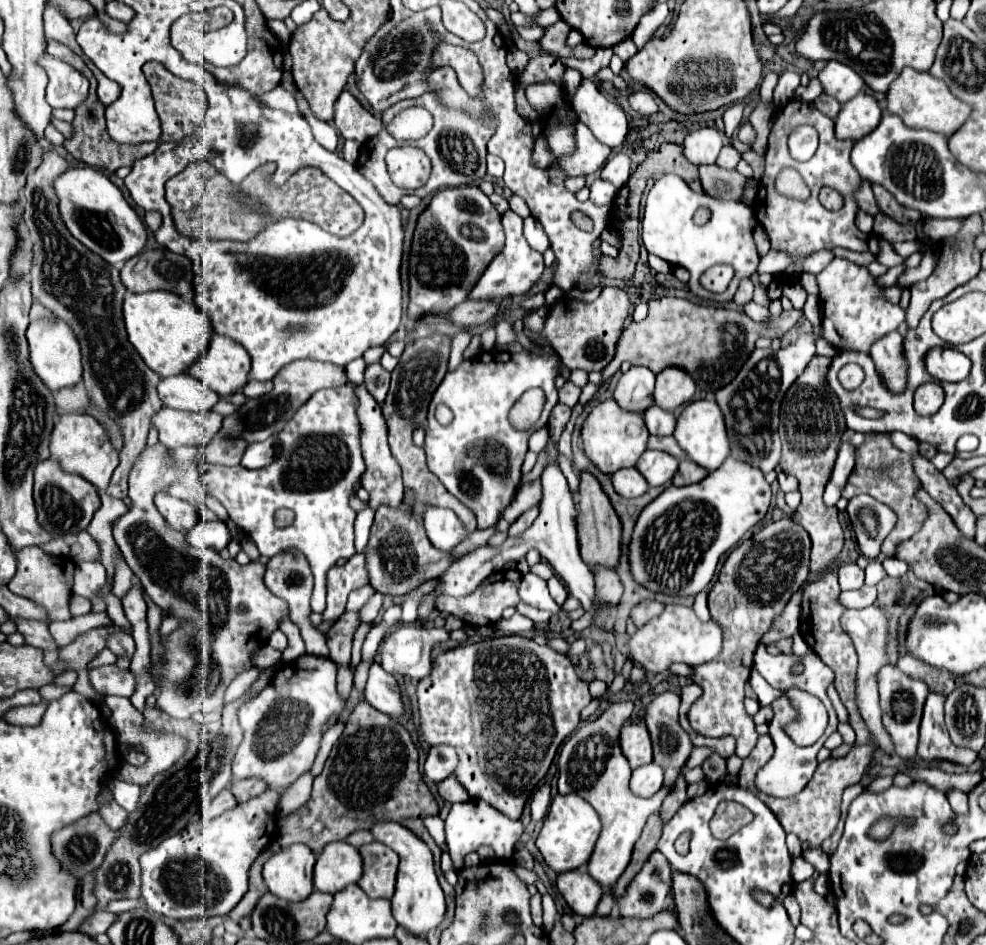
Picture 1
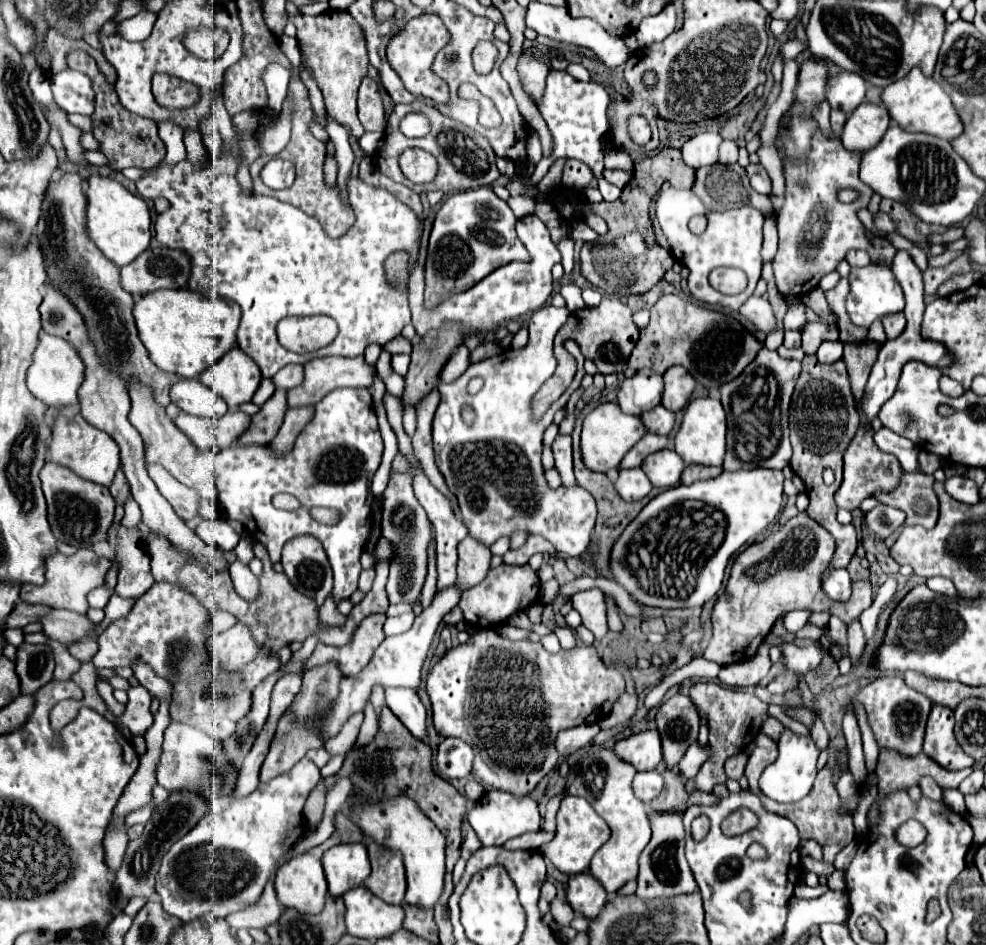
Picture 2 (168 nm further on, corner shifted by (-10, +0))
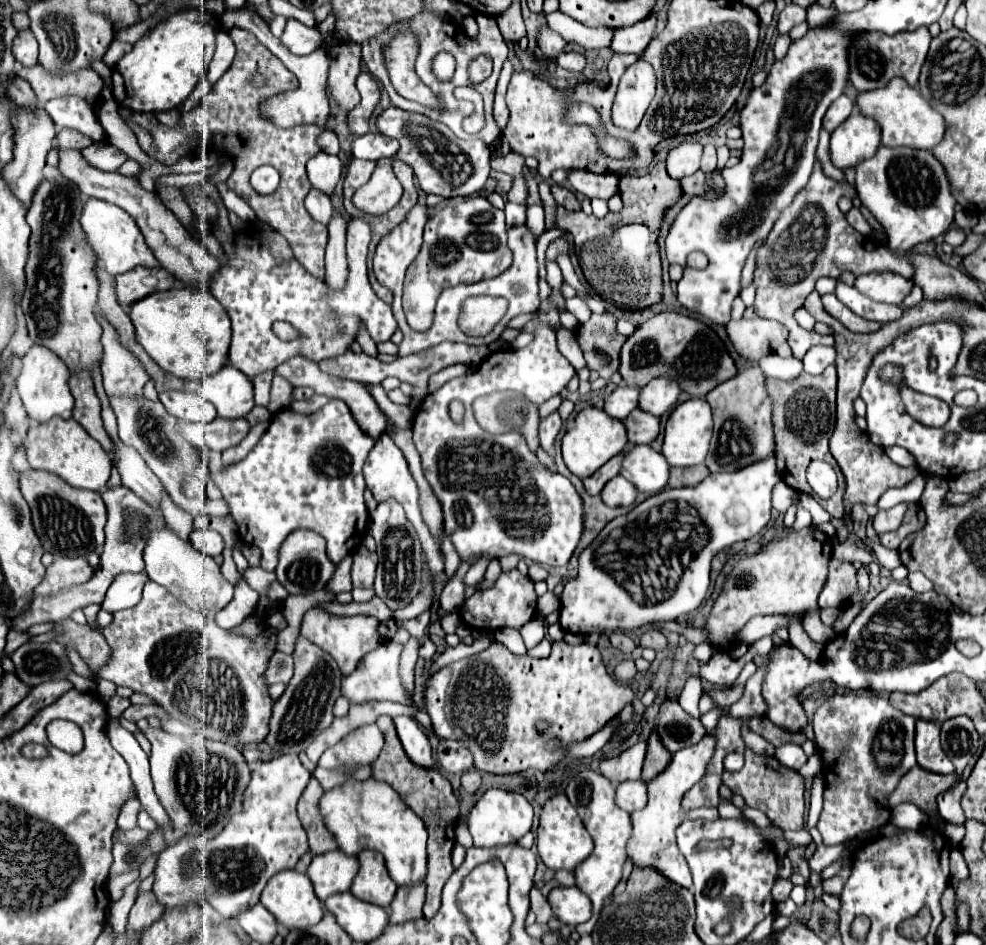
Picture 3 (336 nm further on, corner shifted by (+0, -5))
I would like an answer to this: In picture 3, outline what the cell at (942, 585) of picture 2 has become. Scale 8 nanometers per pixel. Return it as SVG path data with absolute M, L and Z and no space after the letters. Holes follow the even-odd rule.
M910 573L908 581L910 581L910 587L916 591L930 591L932 589L932 583L922 573Z

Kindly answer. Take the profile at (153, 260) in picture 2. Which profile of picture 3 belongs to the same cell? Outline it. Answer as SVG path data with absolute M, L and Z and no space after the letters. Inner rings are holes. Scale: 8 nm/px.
M134 267L128 273L122 273L116 277L116 295L120 305L132 305L138 299L144 299L146 295L154 291L166 291L174 283L174 277L160 269L146 269L146 267Z

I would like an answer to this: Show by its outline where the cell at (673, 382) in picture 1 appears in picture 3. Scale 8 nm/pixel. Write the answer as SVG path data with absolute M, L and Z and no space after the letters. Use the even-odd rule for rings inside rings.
M666 377L652 379L650 385L640 389L638 407L646 413L660 417L676 405L678 395L680 395L680 387L678 383L674 383L674 379L666 379Z

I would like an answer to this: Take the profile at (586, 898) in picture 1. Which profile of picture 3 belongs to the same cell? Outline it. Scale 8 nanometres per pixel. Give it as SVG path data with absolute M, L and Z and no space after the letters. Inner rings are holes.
M556 887L548 895L550 907L558 921L576 927L590 919L592 903L578 887Z

